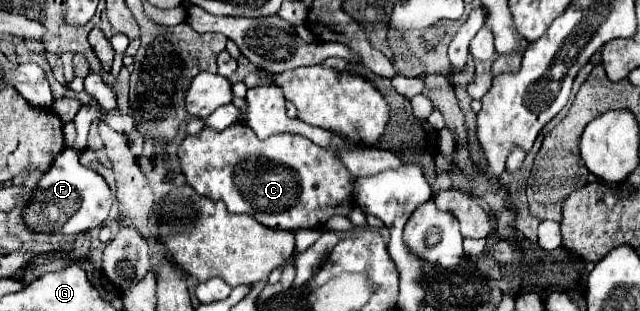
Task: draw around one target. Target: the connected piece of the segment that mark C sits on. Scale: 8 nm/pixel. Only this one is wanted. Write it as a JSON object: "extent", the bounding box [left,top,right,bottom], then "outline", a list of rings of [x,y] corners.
{"extent":[177,122,355,232],"outline":[[[235,122],[221,132],[203,128],[199,134],[187,136],[179,144],[177,156],[181,162],[181,172],[185,174],[187,182],[197,190],[197,194],[207,196],[211,200],[223,200],[229,212],[249,214],[257,222],[273,230],[295,232],[301,228],[325,228],[331,216],[349,216],[355,206],[353,184],[343,162],[335,156],[333,150],[321,148],[299,134],[273,134],[261,140],[253,134],[253,130],[249,130],[249,126],[245,126],[243,122]]]}

